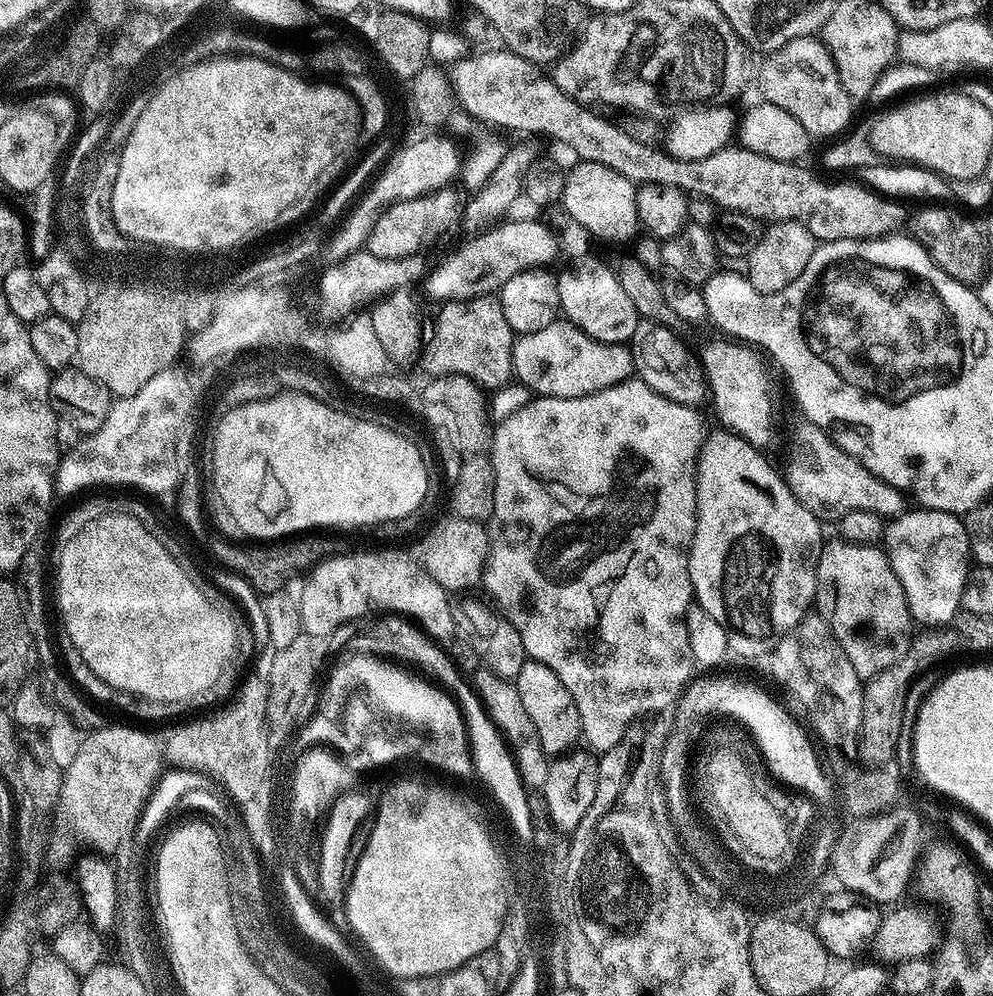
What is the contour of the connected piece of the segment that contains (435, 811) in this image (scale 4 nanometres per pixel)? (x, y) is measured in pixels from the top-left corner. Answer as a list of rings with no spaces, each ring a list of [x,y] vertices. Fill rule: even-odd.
[[[400,780],[397,784],[392,784],[389,786],[388,789],[384,792],[384,797],[381,798],[380,804],[378,800],[378,807],[375,809],[374,812],[374,819],[371,821],[370,829],[372,828],[372,833],[368,836],[368,841],[364,844],[364,853],[360,856],[360,861],[357,859],[355,861],[354,867],[352,869],[352,880],[348,884],[348,890],[346,893],[346,905],[348,904],[348,924],[350,927],[353,928],[354,931],[360,935],[360,940],[362,943],[365,944],[366,947],[372,951],[372,956],[374,959],[377,960],[378,963],[381,964],[382,967],[386,968],[390,971],[390,974],[398,974],[401,977],[414,977],[414,976],[440,976],[444,972],[449,972],[450,970],[454,970],[458,966],[462,966],[469,960],[470,958],[474,958],[474,954],[478,954],[486,950],[487,948],[491,947],[492,944],[495,943],[496,939],[498,938],[501,928],[505,926],[504,923],[504,913],[507,910],[507,893],[505,889],[498,884],[498,877],[499,877],[499,869],[496,866],[496,860],[491,857],[492,852],[490,851],[491,844],[486,843],[484,841],[484,837],[481,833],[475,829],[474,826],[470,826],[470,821],[467,820],[466,814],[468,813],[469,809],[467,807],[462,806],[459,804],[458,801],[455,800],[452,796],[447,796],[444,792],[439,792],[436,788],[427,788],[424,784],[419,784],[416,780]]]

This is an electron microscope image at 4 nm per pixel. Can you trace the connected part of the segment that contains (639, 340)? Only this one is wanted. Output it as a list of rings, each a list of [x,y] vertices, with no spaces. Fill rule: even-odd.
[[[640,320],[630,341],[632,367],[635,375],[646,382],[650,390],[679,404],[700,406],[709,395],[704,368],[700,365],[697,353],[691,352],[676,336],[679,335],[671,328],[655,324],[653,320]]]

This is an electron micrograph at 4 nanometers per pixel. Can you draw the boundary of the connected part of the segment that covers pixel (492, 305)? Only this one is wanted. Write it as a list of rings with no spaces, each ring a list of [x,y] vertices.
[[[495,295],[476,296],[472,300],[450,300],[439,305],[440,313],[436,316],[436,329],[432,337],[427,337],[420,356],[420,368],[425,377],[433,376],[468,376],[474,383],[485,390],[501,388],[513,379],[512,341],[514,333],[510,322],[506,322],[506,314],[502,314],[502,306]]]

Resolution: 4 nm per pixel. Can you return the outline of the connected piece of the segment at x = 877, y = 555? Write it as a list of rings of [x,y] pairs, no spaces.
[[[835,539],[825,543],[820,555],[814,608],[830,626],[846,658],[850,658],[850,666],[854,666],[861,681],[867,682],[904,657],[914,639],[914,621],[887,552],[870,544]]]

